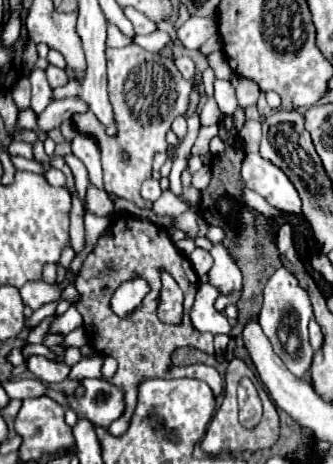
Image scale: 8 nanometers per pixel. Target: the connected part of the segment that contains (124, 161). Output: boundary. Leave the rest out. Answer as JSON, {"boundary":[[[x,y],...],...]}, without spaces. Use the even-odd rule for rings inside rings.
{"boundary":[[[137,45],[107,49],[107,79],[109,99],[115,111],[117,135],[107,135],[103,123],[99,123],[99,119],[95,119],[91,111],[75,113],[71,121],[81,135],[93,137],[101,147],[105,191],[135,201],[139,207],[145,207],[145,201],[139,195],[141,183],[151,177],[153,157],[167,151],[167,131],[175,117],[187,113],[193,85],[191,81],[183,79],[171,59],[159,53],[149,53]]]}

